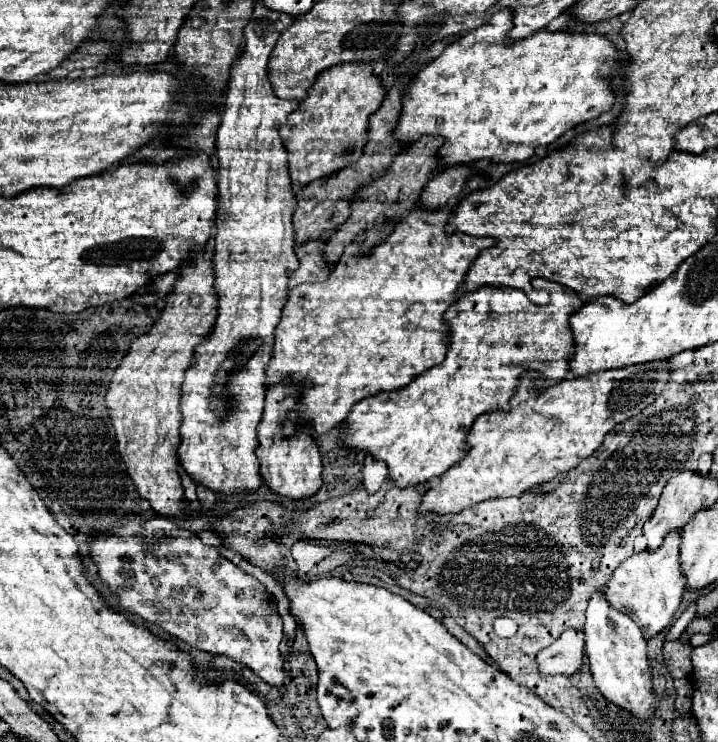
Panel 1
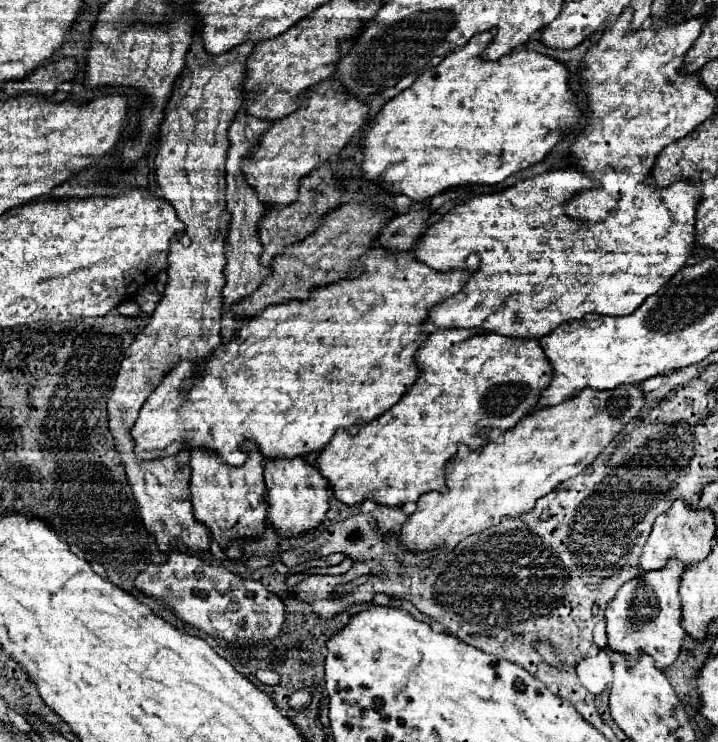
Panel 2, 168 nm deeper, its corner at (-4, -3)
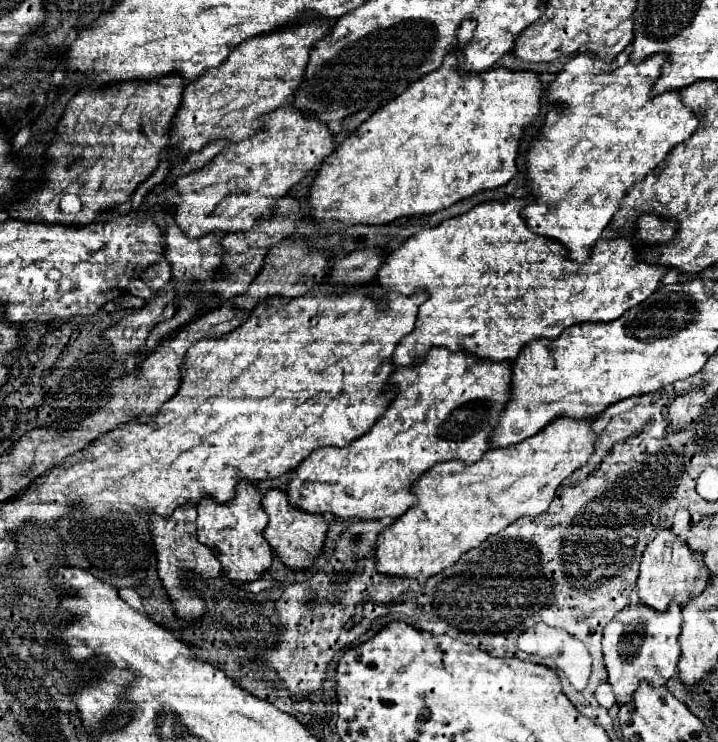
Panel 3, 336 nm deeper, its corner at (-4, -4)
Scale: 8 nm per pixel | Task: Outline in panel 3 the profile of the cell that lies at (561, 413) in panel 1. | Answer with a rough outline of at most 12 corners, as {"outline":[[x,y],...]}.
{"outline":[[556,418],[476,464],[414,482],[378,536],[378,570],[452,566],[542,514],[594,454],[590,422]]}

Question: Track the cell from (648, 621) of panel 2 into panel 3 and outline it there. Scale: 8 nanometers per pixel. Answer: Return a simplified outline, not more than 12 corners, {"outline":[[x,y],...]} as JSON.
{"outline":[[636,602],[604,628],[618,704],[662,686],[680,660],[680,606]]}

